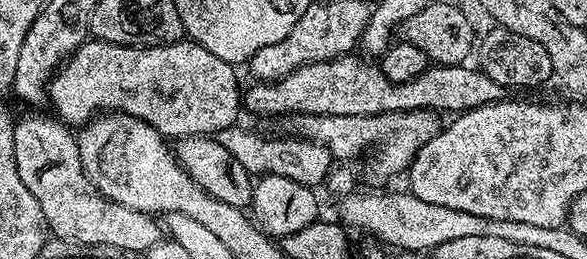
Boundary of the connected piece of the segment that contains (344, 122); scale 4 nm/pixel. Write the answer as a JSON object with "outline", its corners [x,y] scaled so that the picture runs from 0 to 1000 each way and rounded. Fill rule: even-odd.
{"outline":[[[704,421],[688,436],[644,436],[634,452],[622,444],[526,444],[525,436],[497,436],[487,456],[491,517],[504,529],[525,529],[528,544],[560,568],[566,610],[591,629],[596,606],[612,606],[625,571],[639,575],[639,625],[632,637],[632,668],[639,683],[673,683],[678,668],[692,672],[700,649],[704,614],[731,537],[748,517],[751,467],[733,421]]]}

